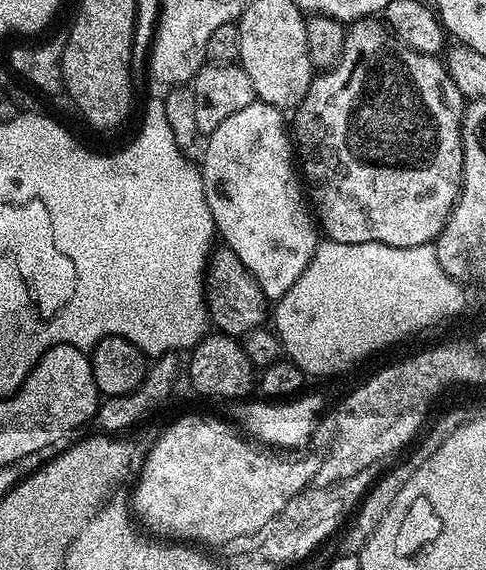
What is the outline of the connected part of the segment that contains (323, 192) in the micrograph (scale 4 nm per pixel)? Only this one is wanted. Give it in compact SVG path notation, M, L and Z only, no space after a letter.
M378 17L360 18L358 22L350 23L346 27L346 32L345 44L337 64L330 70L316 73L312 77L309 92L305 92L305 96L293 110L293 115L295 114L293 142L297 147L297 162L301 167L302 177L306 179L305 186L313 203L314 217L322 233L324 230L327 233L324 235L330 241L341 244L380 242L393 248L413 248L434 243L445 228L453 208L459 203L459 193L463 187L463 111L465 109L463 93L447 75L447 67L442 57L422 54L404 46Z

